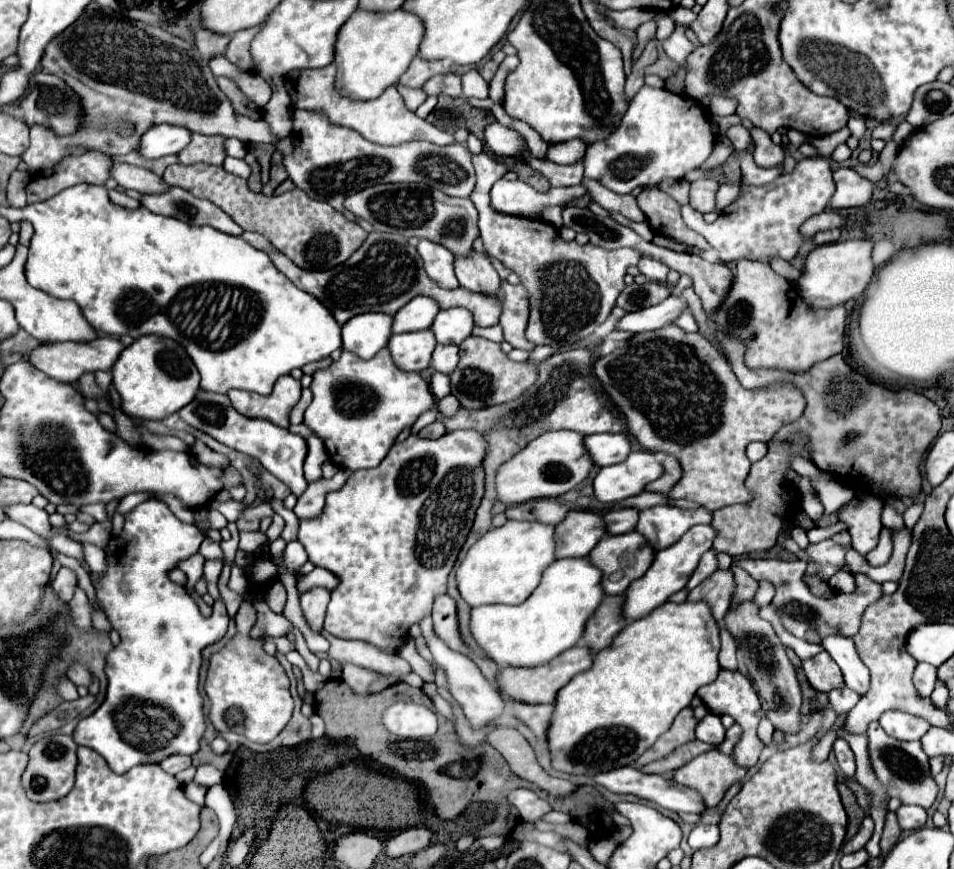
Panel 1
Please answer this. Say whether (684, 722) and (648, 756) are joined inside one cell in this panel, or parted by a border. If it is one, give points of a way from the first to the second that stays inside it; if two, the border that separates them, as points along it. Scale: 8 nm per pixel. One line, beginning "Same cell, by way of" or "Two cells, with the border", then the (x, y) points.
Same cell, by way of (670, 744)

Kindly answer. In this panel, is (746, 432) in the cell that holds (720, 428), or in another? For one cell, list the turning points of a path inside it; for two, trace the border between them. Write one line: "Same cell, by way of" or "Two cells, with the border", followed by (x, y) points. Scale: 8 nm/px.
Same cell, by way of (733, 430)

